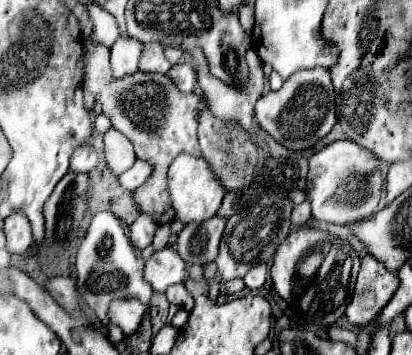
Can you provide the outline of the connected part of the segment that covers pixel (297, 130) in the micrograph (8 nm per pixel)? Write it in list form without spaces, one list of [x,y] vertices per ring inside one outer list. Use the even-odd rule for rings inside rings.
[[[328,68],[302,70],[292,74],[280,90],[272,90],[264,94],[256,102],[256,120],[258,124],[280,144],[290,150],[306,150],[312,148],[318,140],[322,140],[332,126],[336,124],[336,102],[334,102],[334,86]]]

